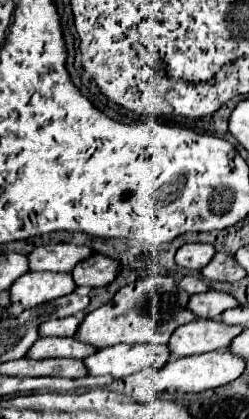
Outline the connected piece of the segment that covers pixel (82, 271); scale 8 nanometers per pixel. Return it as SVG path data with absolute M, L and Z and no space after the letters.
M91 254L91 258L79 262L71 274L77 286L109 286L119 274L119 262L103 254Z

